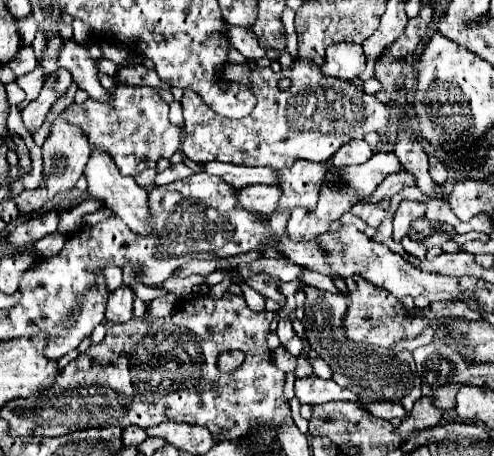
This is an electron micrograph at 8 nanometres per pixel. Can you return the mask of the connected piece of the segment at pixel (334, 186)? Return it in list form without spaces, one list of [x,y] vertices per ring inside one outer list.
[[[377,151],[367,163],[363,165],[355,165],[355,167],[345,167],[345,169],[339,169],[335,171],[333,179],[321,189],[321,197],[319,197],[319,203],[317,203],[317,209],[315,211],[307,211],[307,209],[293,209],[291,213],[291,219],[287,223],[287,233],[293,241],[309,241],[313,239],[315,235],[321,235],[325,231],[329,231],[329,225],[333,221],[337,221],[343,213],[347,213],[359,199],[365,199],[369,197],[377,185],[391,173],[399,173],[403,171],[395,153],[393,151]]]

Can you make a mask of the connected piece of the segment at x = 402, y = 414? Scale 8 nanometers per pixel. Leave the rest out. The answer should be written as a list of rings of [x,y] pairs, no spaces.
[[[383,401],[383,403],[371,403],[367,405],[369,413],[375,415],[375,417],[381,417],[381,419],[393,419],[393,417],[399,417],[399,419],[405,419],[409,415],[409,411],[405,411],[403,405],[399,403],[389,403],[389,401]]]

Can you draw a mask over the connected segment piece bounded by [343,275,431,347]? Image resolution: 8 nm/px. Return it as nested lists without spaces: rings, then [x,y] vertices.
[[[353,275],[349,279],[345,279],[347,289],[349,289],[349,305],[347,305],[347,315],[343,319],[343,331],[349,337],[349,341],[353,343],[369,343],[369,345],[379,345],[379,347],[391,347],[397,341],[415,337],[417,333],[421,333],[425,327],[431,325],[429,319],[407,319],[407,311],[403,309],[403,305],[397,301],[397,297],[393,297],[391,293],[387,293],[385,289],[371,285],[369,281],[365,281],[359,275]]]

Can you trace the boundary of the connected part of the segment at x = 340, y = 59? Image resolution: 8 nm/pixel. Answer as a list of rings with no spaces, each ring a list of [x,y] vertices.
[[[335,43],[327,49],[325,63],[321,65],[323,75],[333,75],[339,79],[355,79],[365,69],[363,47],[357,43]]]

